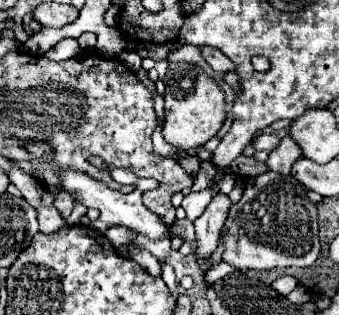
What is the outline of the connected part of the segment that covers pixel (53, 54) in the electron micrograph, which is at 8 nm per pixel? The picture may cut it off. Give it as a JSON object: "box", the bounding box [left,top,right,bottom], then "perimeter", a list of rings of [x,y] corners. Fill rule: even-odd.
{"box":[47,38,81,62],"perimeter":[[[63,38],[63,40],[59,40],[51,50],[47,50],[47,58],[51,58],[51,60],[55,60],[55,62],[59,62],[59,60],[65,60],[67,56],[69,58],[73,58],[73,56],[77,56],[81,52],[81,48],[79,48],[79,42],[77,42],[77,38]]]}

